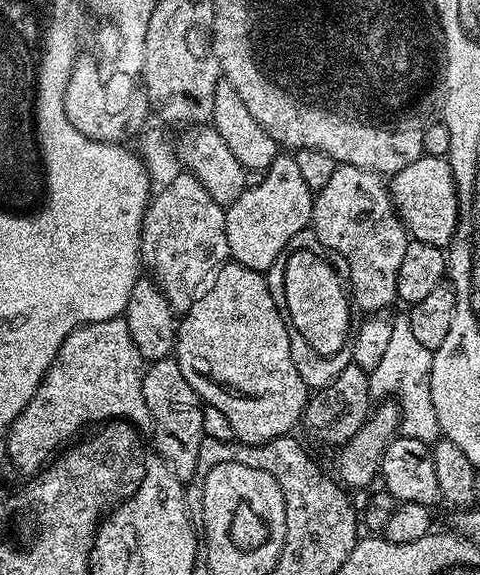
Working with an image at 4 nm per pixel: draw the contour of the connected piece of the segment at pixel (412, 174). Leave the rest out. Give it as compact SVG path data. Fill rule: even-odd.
M418 157L409 167L394 173L389 181L389 192L396 213L414 240L442 250L450 246L459 218L459 200L451 163L446 157Z

